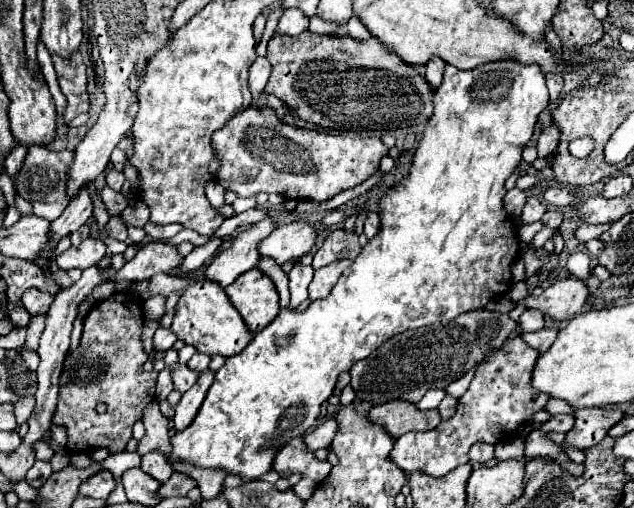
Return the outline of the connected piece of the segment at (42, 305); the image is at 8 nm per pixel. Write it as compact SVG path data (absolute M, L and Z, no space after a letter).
M29 289L29 291L23 293L21 301L23 301L23 307L29 311L29 315L37 315L37 313L49 311L49 305L53 303L53 295L45 293L45 291Z

